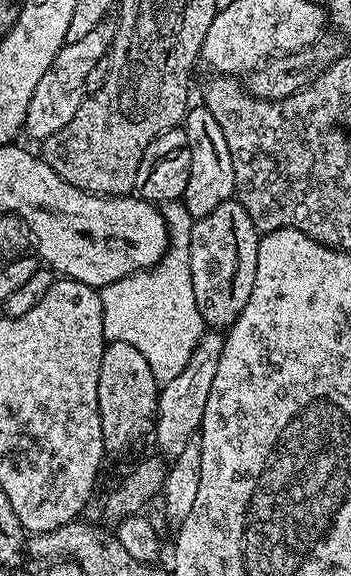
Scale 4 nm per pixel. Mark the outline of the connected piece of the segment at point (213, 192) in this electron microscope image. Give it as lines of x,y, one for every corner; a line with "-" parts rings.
204,107
191,108
187,112
184,118
184,128
188,135
188,147
190,148
190,170
184,204
190,216
197,219
216,211
220,203
229,201
235,196
232,151
228,151
228,142
224,140
224,131
220,131
220,123
216,123
212,111

